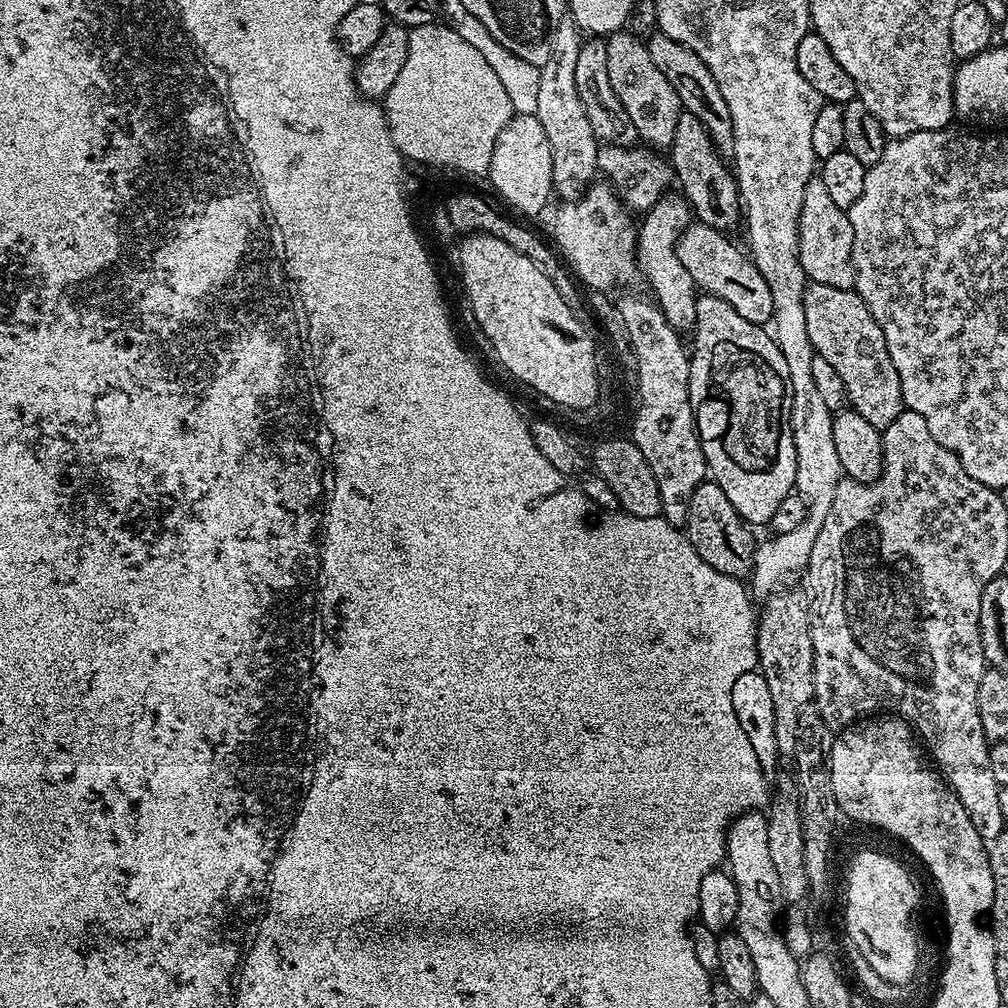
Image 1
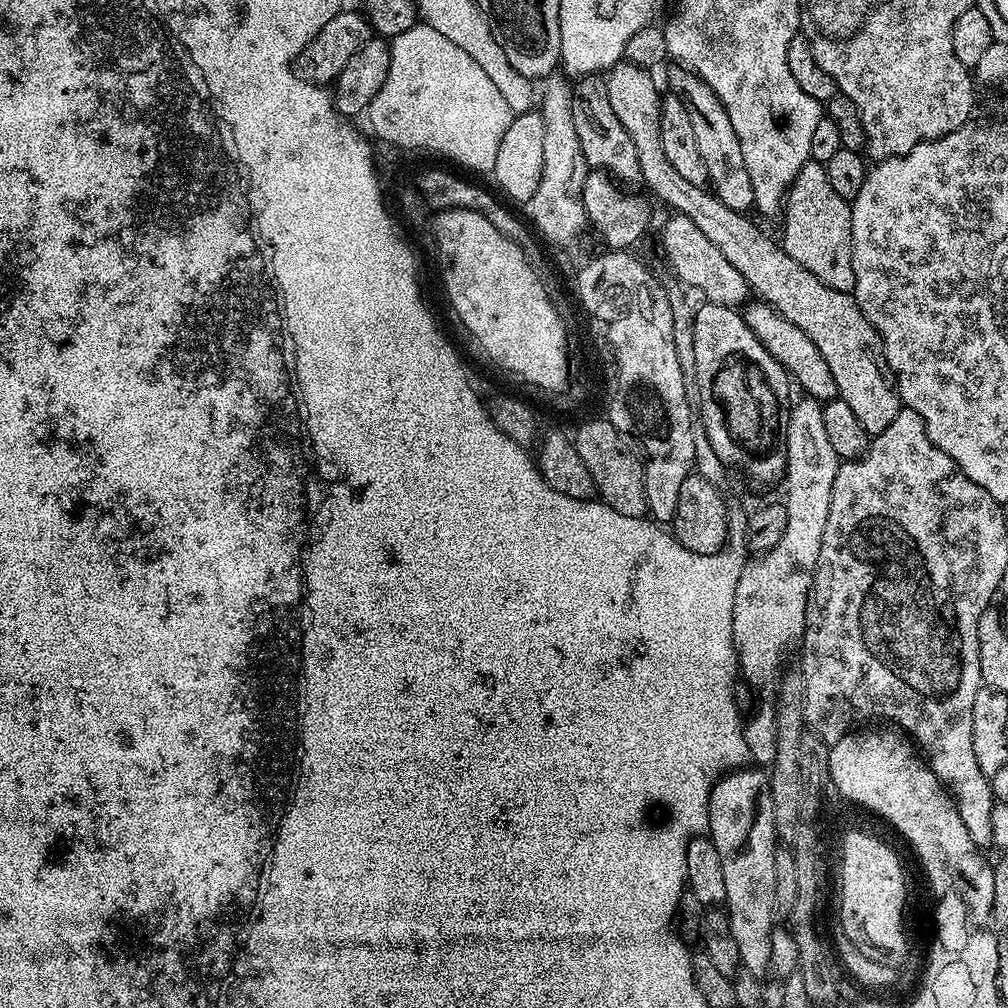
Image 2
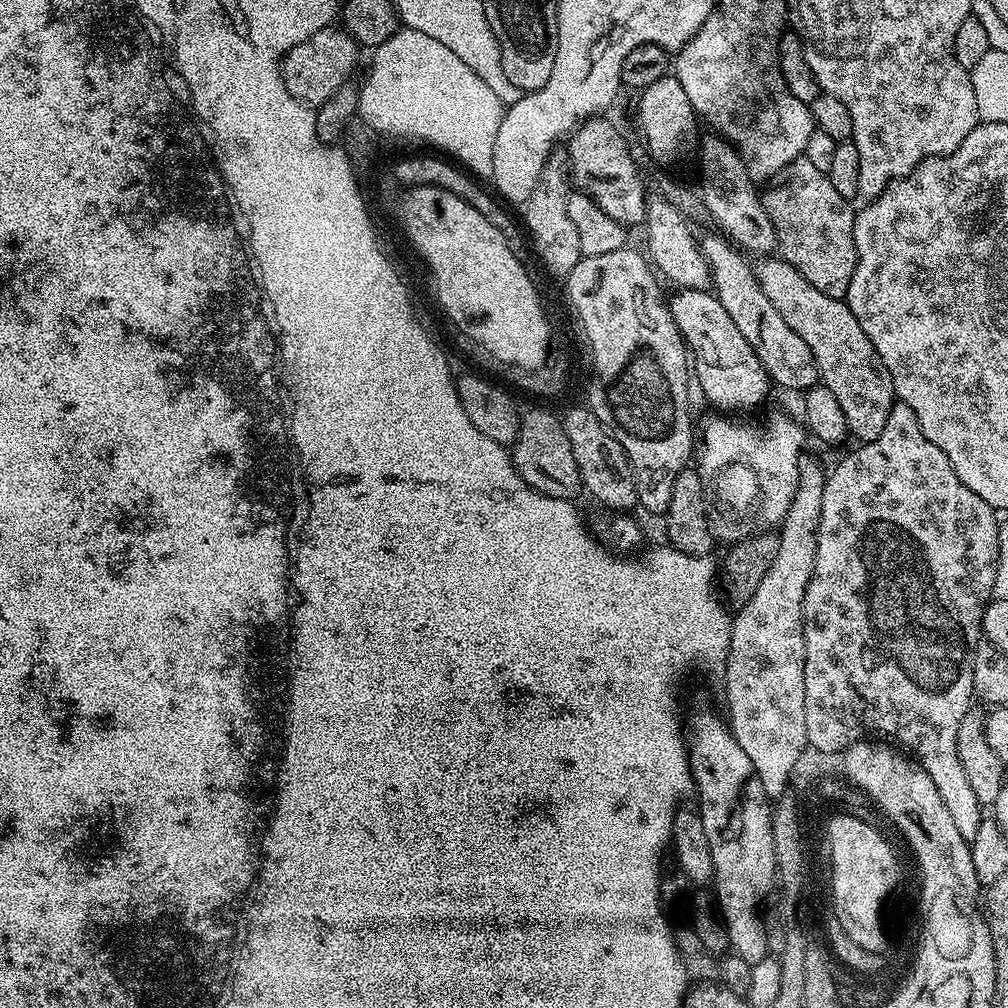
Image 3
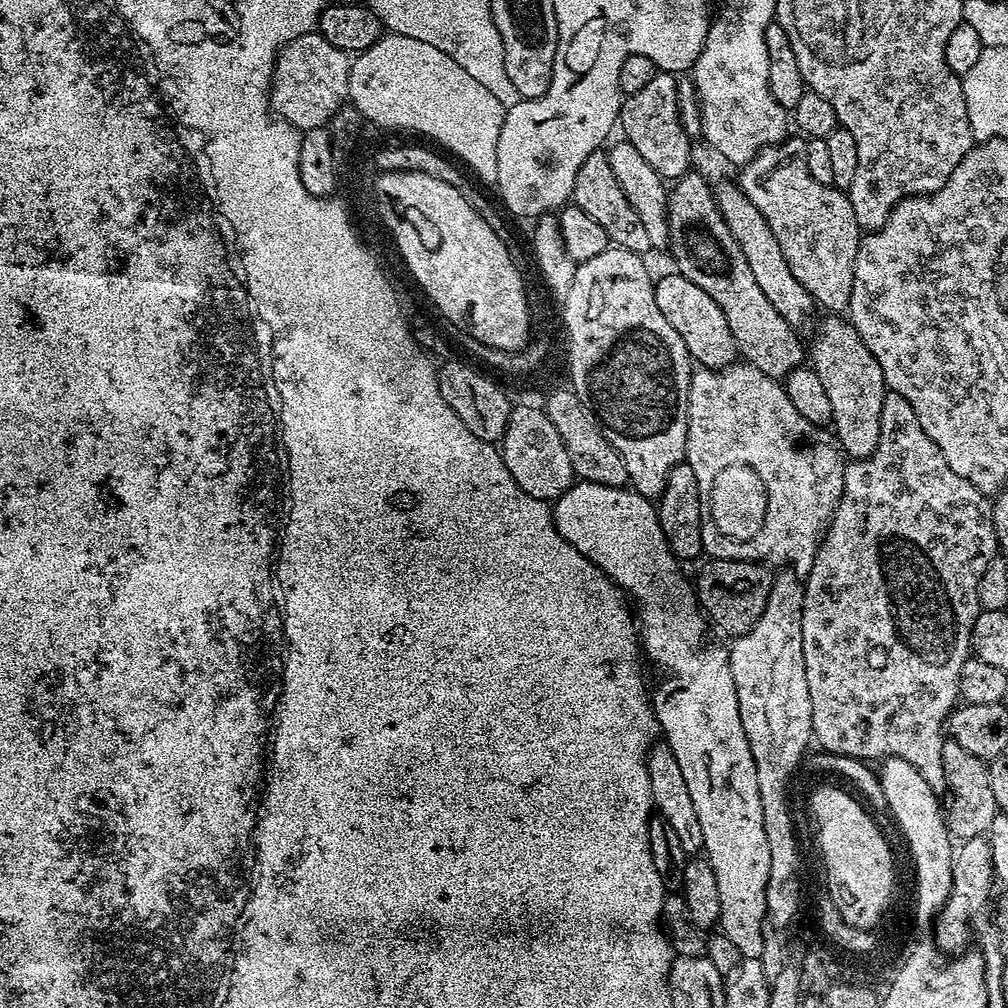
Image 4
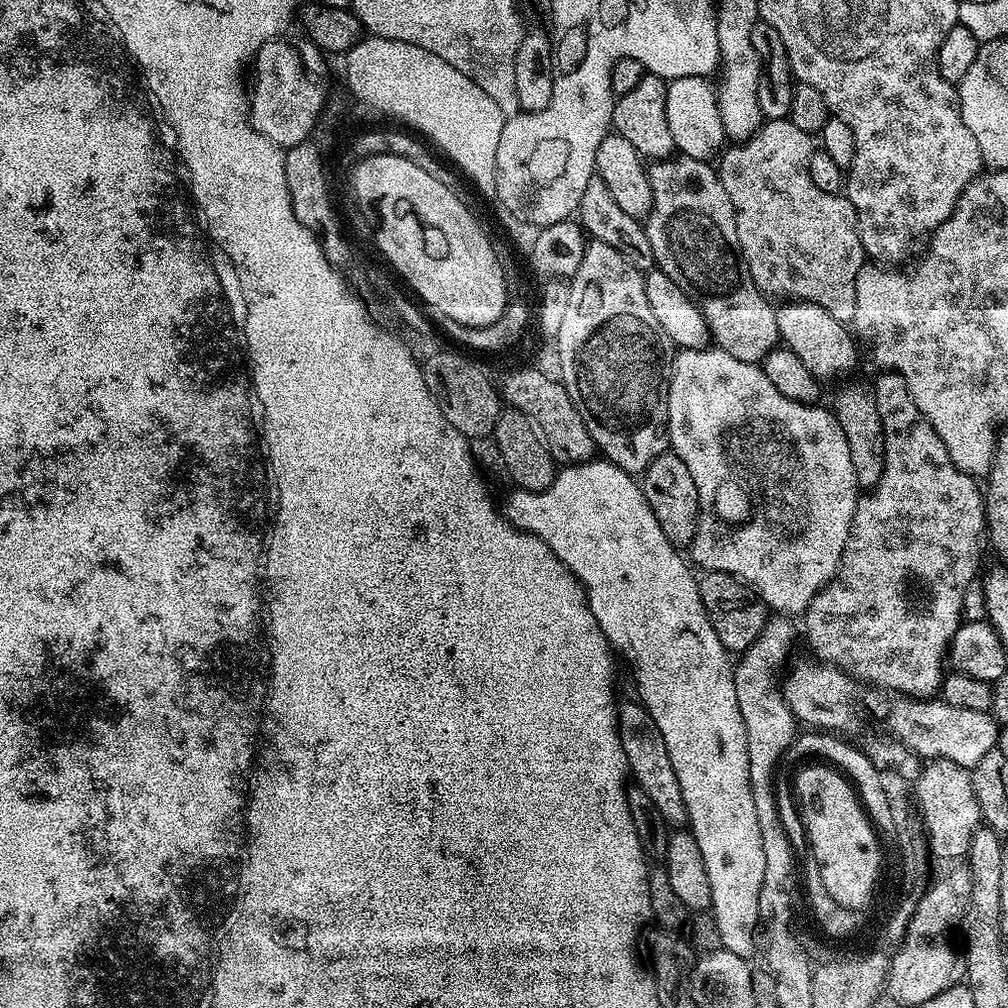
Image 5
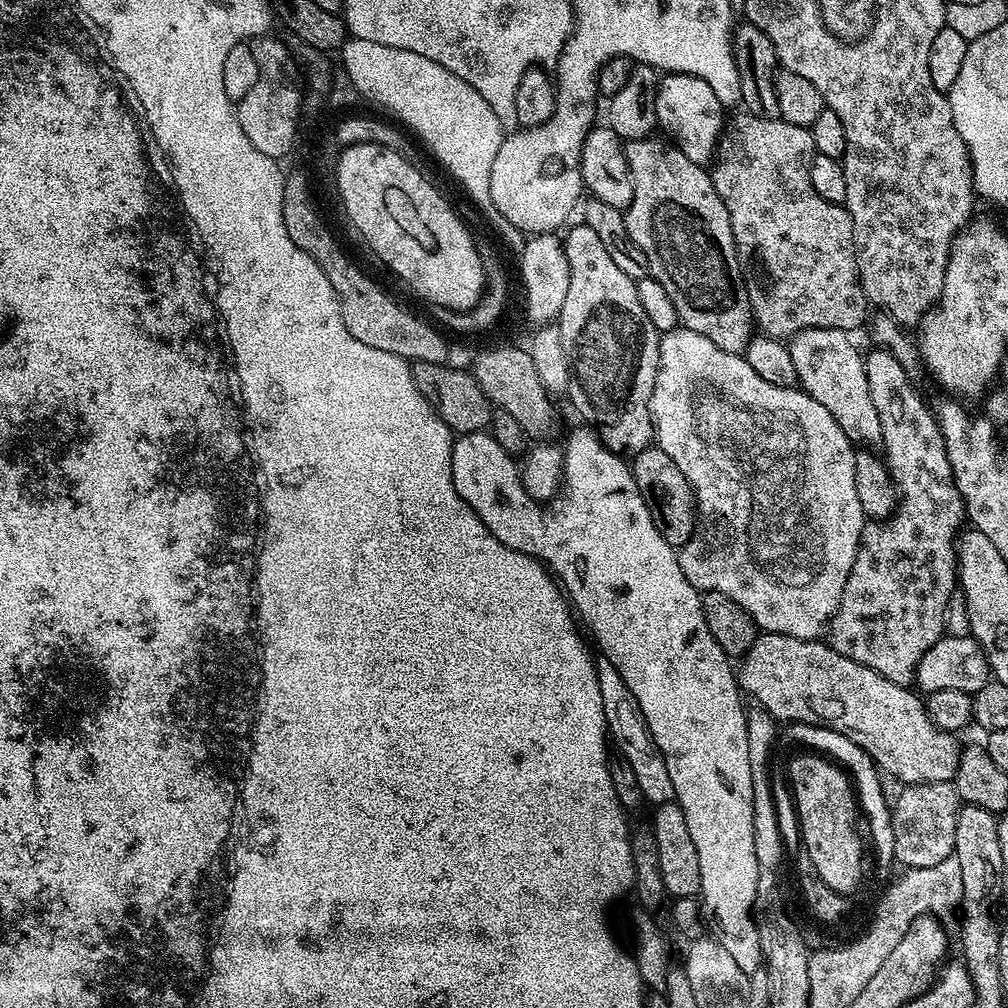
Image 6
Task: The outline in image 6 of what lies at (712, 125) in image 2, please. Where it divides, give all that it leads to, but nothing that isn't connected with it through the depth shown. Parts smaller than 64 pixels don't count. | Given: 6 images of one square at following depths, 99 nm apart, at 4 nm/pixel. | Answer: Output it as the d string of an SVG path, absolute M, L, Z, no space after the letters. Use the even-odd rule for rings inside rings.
M807 328L795 332L787 341L794 370L798 370L798 384L814 402L822 402L830 410L834 422L842 426L842 434L856 446L876 446L881 443L882 426L874 401L870 399L870 386L866 386L864 356L856 349L853 337L837 328Z

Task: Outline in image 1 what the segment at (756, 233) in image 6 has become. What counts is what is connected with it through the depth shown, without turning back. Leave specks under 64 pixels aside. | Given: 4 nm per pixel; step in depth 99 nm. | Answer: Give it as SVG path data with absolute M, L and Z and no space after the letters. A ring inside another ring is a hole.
M813 178L806 186L806 194L802 194L802 214L800 215L800 261L805 276L814 284L855 289L853 246L854 226L850 226L847 211L830 199L825 184L819 178Z

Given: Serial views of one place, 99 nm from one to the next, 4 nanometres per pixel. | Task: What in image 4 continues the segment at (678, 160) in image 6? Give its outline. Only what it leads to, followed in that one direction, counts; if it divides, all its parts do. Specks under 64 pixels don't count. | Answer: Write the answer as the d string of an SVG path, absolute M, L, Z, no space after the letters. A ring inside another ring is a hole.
M696 170L689 171L687 176L681 176L679 180L671 185L668 194L668 248L672 252L672 260L675 271L681 276L690 278L690 282L694 282L694 286L702 286L702 290L706 290L706 294L710 294L710 298L714 298L714 302L718 302L718 307L722 309L722 314L726 314L726 326L730 326L730 334L736 343L736 351L742 357L743 363L752 364L758 370L762 370L762 374L766 374L771 380L783 381L796 368L801 367L806 360L806 344L800 341L800 336L793 325L786 322L786 318L782 318L782 314L778 314L778 310L774 310L774 306L770 306L770 298L766 298L766 294L762 294L762 289L758 287L758 282L754 282L754 273L750 270L750 265L746 263L746 254L742 254L742 250L738 246L738 242L734 242L734 234L730 234L730 228L726 226L726 222L722 218L722 214L718 210L718 202L713 185L707 184L702 177L696 173Z

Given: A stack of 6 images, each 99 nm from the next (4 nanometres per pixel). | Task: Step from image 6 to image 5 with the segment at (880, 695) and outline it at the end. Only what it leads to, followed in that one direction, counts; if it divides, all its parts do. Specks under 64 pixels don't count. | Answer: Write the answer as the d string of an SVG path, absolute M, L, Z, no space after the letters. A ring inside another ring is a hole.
M815 658L807 659L798 661L796 665L793 663L783 677L786 706L790 706L792 715L801 725L809 724L807 727L812 730L850 727L860 712L860 699L864 696L861 681L852 679L847 672L835 668L833 664L822 664ZM897 695L888 704L884 724L888 727L887 735L906 745L915 756L928 762L949 760L969 770L997 747L1000 738L1000 728L988 712L958 710L939 698Z

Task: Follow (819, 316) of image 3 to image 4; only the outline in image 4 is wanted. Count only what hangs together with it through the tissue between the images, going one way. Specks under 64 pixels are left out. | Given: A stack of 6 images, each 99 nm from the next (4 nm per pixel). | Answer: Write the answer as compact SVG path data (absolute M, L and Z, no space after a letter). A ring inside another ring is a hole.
M828 314L823 318L812 344L810 340L810 367L818 374L818 382L822 382L830 397L831 427L845 457L865 460L874 454L880 441L882 402L886 391L882 366L878 366L878 358L870 354L858 330L854 330L843 315Z

